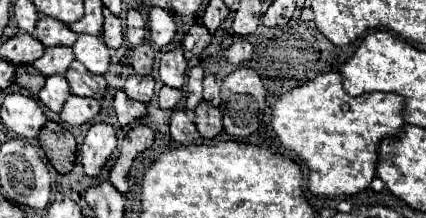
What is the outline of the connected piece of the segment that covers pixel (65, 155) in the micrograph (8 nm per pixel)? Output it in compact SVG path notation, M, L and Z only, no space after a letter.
M48 121L38 135L40 147L44 149L48 161L58 173L70 173L76 159L76 139L74 135L60 127L56 121Z

